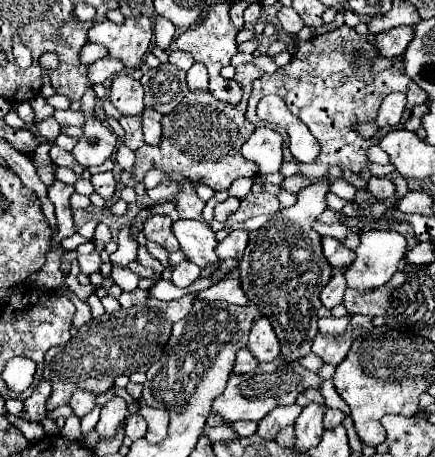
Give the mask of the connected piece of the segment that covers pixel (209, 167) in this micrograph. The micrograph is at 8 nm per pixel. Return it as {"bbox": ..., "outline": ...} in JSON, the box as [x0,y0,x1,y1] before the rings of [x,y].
{"bbox":[121,62,263,190],"outline":[[[249,62],[236,67],[235,81],[243,86],[243,97],[237,106],[221,104],[215,100],[207,90],[205,92],[191,92],[187,94],[171,114],[163,116],[163,136],[161,142],[155,146],[143,144],[135,154],[135,166],[129,174],[121,174],[121,182],[125,186],[135,186],[145,178],[145,174],[153,168],[163,172],[179,172],[191,182],[201,182],[209,188],[227,190],[233,180],[241,176],[257,176],[257,166],[247,162],[241,156],[241,146],[253,134],[253,124],[247,122],[245,112],[249,96],[251,96],[254,80],[263,76],[260,70]]]}

